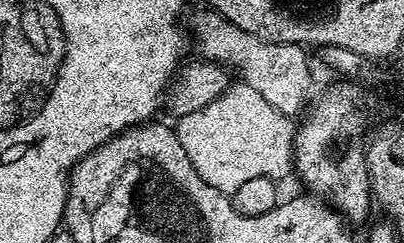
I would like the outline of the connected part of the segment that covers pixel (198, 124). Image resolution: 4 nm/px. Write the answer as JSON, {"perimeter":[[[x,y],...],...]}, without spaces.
{"perimeter":[[[238,82],[228,91],[224,92],[210,106],[202,106],[202,110],[194,110],[194,114],[186,114],[179,117],[174,124],[178,142],[182,142],[182,150],[194,162],[194,170],[202,174],[214,190],[225,194],[231,194],[238,190],[245,182],[253,178],[270,178],[283,181],[283,176],[292,176],[294,172],[294,149],[296,147],[296,128],[293,117],[282,114],[258,90],[254,90],[249,84]]]}

